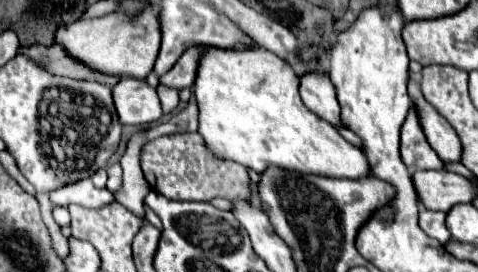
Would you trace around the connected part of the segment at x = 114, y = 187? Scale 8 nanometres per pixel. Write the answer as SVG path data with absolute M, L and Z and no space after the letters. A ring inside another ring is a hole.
M111 165L111 167L107 167L107 173L109 173L107 189L109 189L111 193L121 191L121 187L123 187L123 179L121 179L121 165Z

